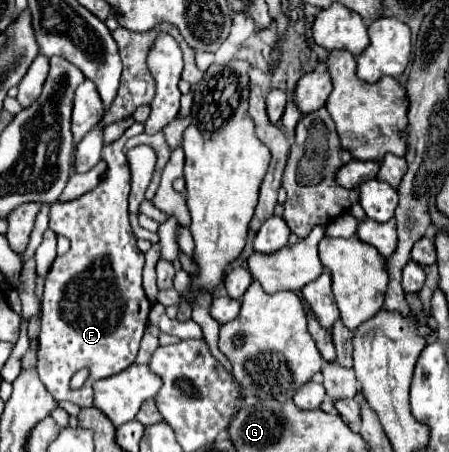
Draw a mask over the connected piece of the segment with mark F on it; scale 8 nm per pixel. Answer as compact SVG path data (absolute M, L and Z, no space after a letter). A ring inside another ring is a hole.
M111 142L111 144L105 144L103 152L101 152L101 160L107 164L107 170L105 170L105 178L93 188L89 190L87 194L83 194L81 198L77 200L71 200L71 202L55 202L51 206L51 222L49 222L49 228L55 232L55 234L61 234L65 238L69 238L71 242L71 248L67 254L63 256L57 256L49 274L47 274L47 280L45 280L45 290L43 290L43 302L41 302L41 334L39 334L39 350L37 350L37 372L39 372L39 378L41 382L45 384L45 388L53 394L55 400L69 400L81 408L89 408L93 406L93 382L99 380L99 378L107 378L107 376L113 376L113 374L119 374L121 370L129 368L137 356L137 350L139 350L139 342L143 338L143 332L147 328L147 316L149 316L149 310L151 310L151 304L145 296L145 290L143 290L143 284L141 284L141 270L139 274L135 272L135 268L143 266L143 254L139 252L137 248L137 238L129 226L129 210L128 210L128 197L129 197L129 184L131 184L131 174L129 174L129 164L125 154L123 154L123 144L117 144L117 142ZM71 260L77 260L77 266L73 266L73 272L69 268L69 262ZM79 264L85 264L85 272L79 272L75 274L75 268L79 268ZM81 368L89 368L91 374L89 374L89 388L79 388L79 390L71 390L69 388L69 380L71 376L81 370Z

